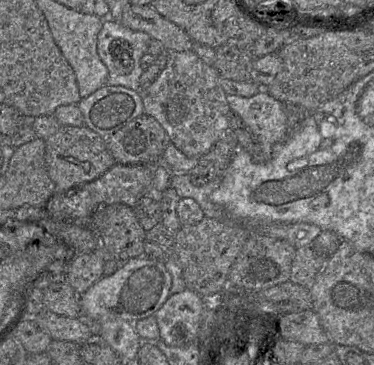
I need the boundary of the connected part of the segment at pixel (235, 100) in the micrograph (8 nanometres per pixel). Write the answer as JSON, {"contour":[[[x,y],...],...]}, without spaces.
{"contour":[[[264,89],[251,97],[227,95],[227,102],[259,143],[258,154],[251,154],[253,160],[267,162],[274,145],[288,136],[285,106]]]}

